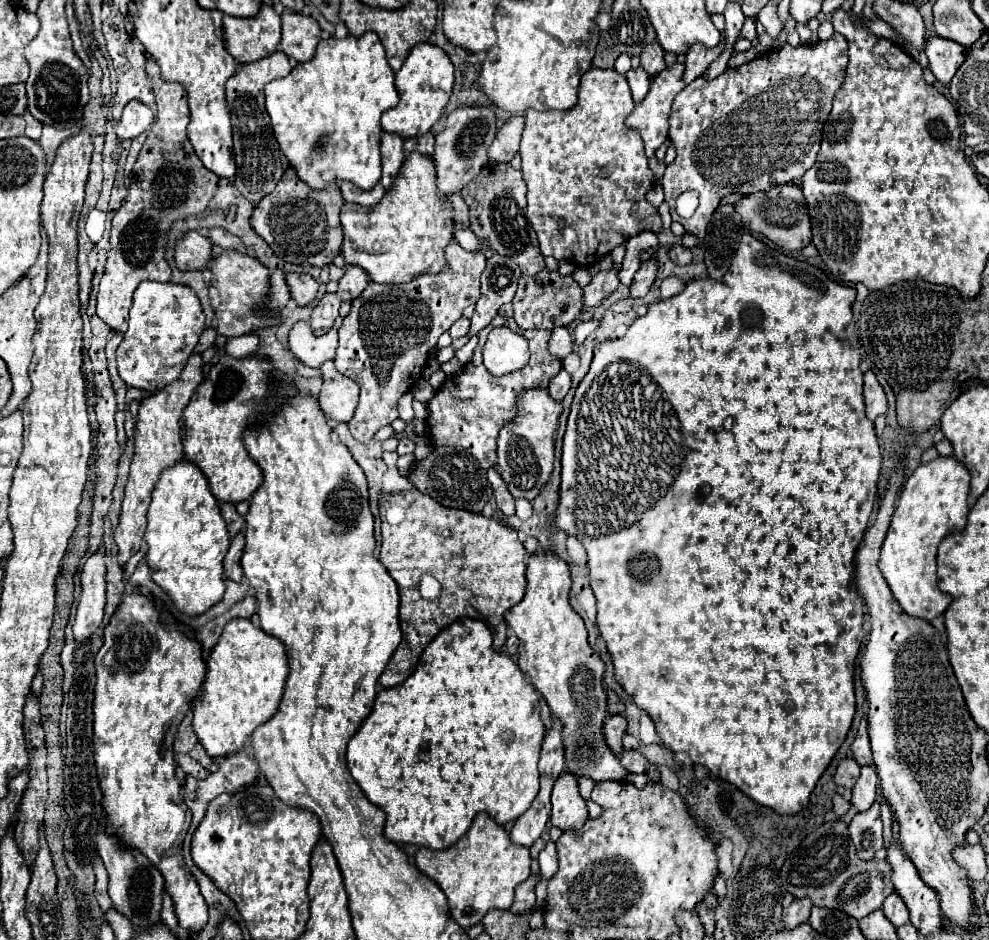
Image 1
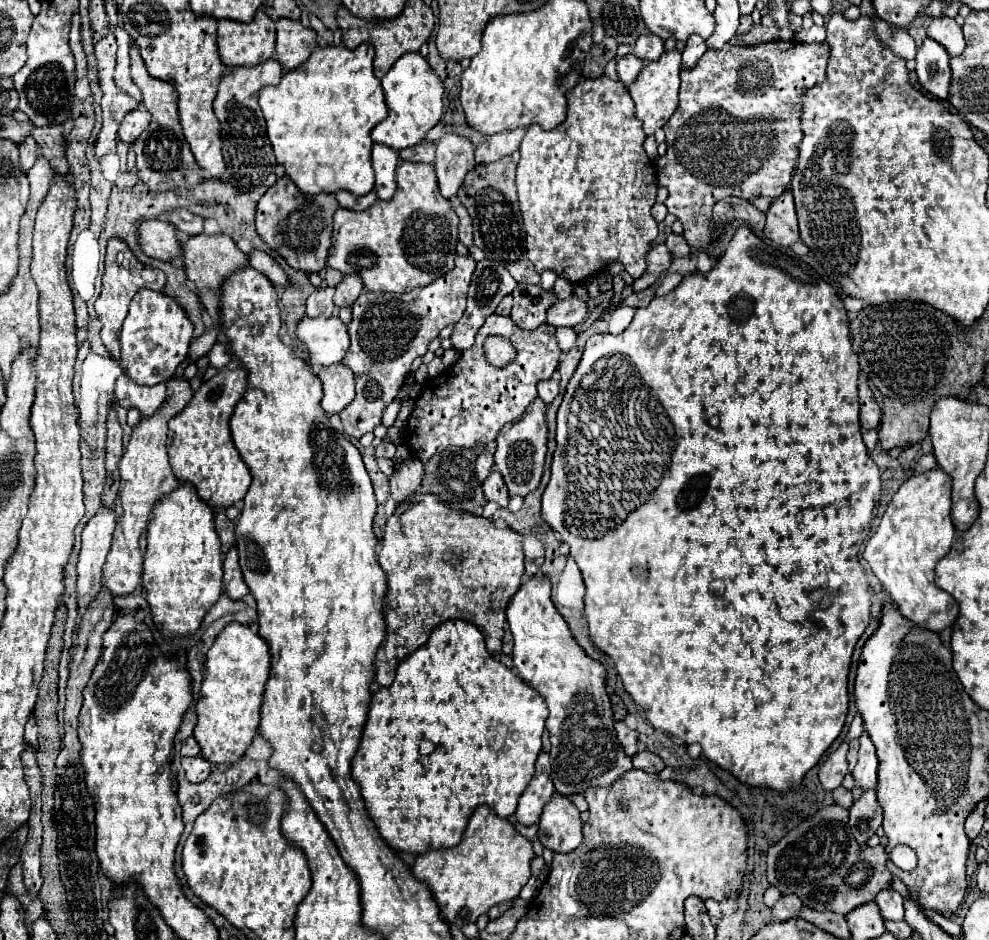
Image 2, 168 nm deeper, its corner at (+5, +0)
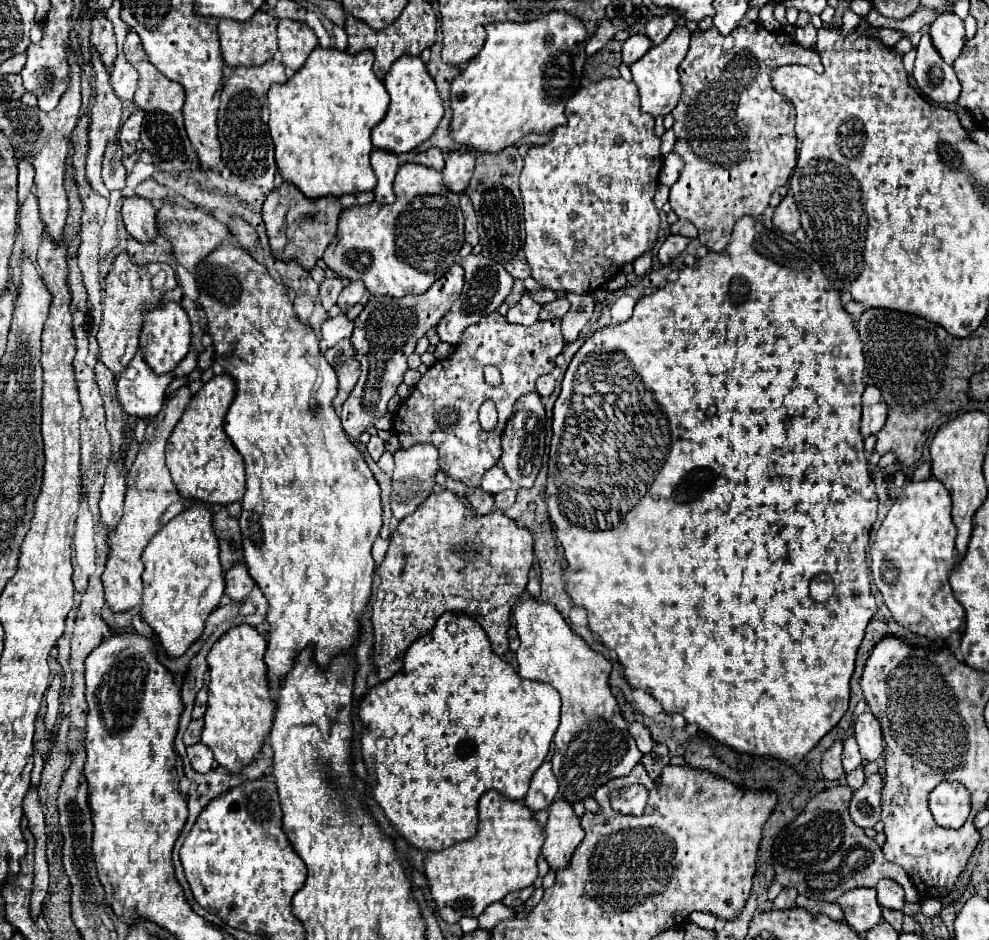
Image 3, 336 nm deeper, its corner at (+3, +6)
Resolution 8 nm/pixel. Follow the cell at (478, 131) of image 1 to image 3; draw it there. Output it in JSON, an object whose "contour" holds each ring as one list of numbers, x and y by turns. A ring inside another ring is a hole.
{"contour":[[462,150,446,152,446,166,442,170,444,186,456,194,462,194,472,176,474,162,476,162,476,152,462,152]]}

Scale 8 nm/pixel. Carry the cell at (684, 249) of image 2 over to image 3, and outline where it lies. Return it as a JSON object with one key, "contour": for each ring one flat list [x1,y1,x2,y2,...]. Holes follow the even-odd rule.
{"contour":[[678,220,676,224,672,224,672,226,670,226,670,232,672,232,672,234,686,236,686,238,690,238,690,240,694,240,694,238,698,236,698,234,696,234,694,224,692,224,692,222,688,222,688,220]]}

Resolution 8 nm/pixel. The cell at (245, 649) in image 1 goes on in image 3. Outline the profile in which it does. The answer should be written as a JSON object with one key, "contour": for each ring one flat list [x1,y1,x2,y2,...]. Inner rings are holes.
{"contour":[[248,624,230,628,208,652,210,684,202,742,210,746,214,760,228,772,240,772,256,758,274,720,274,706,266,682,264,652,266,638]]}

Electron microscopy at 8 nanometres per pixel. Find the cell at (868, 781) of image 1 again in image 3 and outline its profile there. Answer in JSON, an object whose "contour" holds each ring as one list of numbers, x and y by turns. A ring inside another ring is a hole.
{"contour":[[864,712,856,720,856,740,860,746,860,754,866,762,876,762,880,760,884,746,882,746,882,732,880,732,880,722,870,714]]}

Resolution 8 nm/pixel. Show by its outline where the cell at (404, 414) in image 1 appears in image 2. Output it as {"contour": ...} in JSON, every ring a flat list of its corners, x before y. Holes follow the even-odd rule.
{"contour":[[400,400,392,402,392,404,390,404,390,406,384,410,382,424,384,424,386,428,392,428,392,426,394,426,394,422,396,422,396,416,398,416,398,412,400,412]]}

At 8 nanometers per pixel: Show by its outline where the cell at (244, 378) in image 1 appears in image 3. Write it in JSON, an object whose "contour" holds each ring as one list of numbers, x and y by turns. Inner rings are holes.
{"contour":[[230,374,214,376,208,384,204,384,200,388,198,394,192,396,180,422,176,424,176,428,170,434,170,440,166,446,166,464,172,472,172,480,184,500,194,498,194,500,202,500,204,504,230,504,244,496,244,460,238,454,238,450,234,448,232,440,224,432,224,416,234,400,234,394,236,394,234,386,236,384]]}

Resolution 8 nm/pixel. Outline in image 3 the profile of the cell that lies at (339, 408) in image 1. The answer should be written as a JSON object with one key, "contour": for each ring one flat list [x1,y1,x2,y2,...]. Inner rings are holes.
{"contour":[[342,340,336,346,328,348,324,352,324,358,330,362,330,366,336,370,338,374,338,394,332,400,334,408,340,408,342,402,348,398,348,394,352,392,358,374,360,374,360,364,356,360,356,352,350,344,350,340]]}

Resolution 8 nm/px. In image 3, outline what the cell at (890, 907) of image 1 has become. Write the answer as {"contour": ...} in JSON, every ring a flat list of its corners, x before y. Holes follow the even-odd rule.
{"contour":[[884,878,876,884,876,892,878,892,878,902,882,908,890,908,890,910,902,910,904,906,904,890,900,884]]}

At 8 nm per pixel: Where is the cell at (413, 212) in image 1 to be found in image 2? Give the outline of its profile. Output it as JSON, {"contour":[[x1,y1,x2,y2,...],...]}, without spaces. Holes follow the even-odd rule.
{"contour":[[402,162,396,168,398,188,390,202,378,200,364,212,338,208,328,266,344,276,360,276,372,292,404,294,426,286,454,268,458,216,450,200,438,192,432,164]]}

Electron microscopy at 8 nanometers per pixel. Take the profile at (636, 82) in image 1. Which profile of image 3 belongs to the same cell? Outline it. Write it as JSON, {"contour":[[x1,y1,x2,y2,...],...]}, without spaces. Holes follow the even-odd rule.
{"contour":[[632,34,632,36,624,42,624,46,622,46,622,62,624,62,626,66,630,66,632,62,640,60,640,58,648,52,650,46,652,46,652,44,648,42,648,38,646,38,644,34]]}

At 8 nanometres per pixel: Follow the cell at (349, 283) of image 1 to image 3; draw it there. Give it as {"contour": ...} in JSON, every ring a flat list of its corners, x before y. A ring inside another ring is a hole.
{"contour":[[352,280,352,282,340,292,340,296,338,296,338,306,342,308,342,312,346,312,346,310,348,310,350,306,354,306,356,302,360,302,360,298,364,296,364,292,366,292,364,284]]}

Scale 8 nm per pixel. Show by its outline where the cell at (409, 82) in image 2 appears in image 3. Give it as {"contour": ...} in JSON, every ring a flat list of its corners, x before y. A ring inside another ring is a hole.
{"contour":[[420,56,398,58,384,78,384,86,390,94,390,108,382,122,372,130,374,148,390,152,408,152,420,146,436,130,438,122,444,116,444,102,436,90,432,76,426,70,426,64]]}

